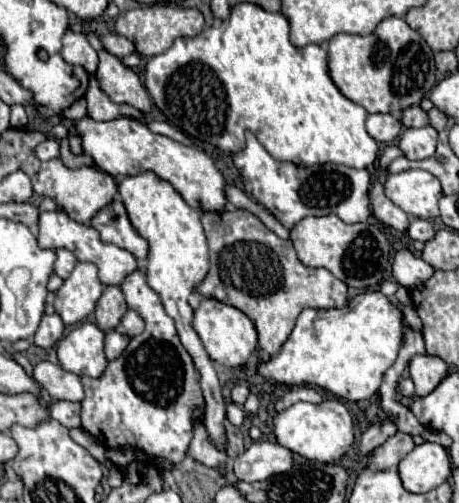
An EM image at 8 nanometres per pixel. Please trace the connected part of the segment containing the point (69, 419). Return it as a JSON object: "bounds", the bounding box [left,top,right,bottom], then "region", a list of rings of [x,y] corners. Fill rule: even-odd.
{"bounds":[50,402,80,428],"region":[[[54,402],[50,416],[66,428],[80,428],[80,404],[78,402]]]}

